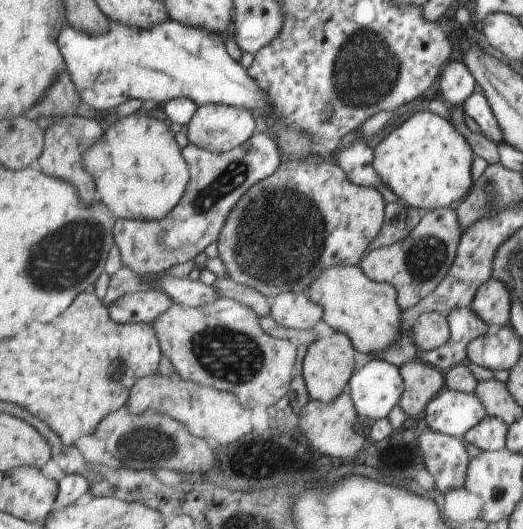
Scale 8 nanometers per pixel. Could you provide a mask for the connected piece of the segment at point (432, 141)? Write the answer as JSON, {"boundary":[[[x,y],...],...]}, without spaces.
{"boundary":[[[426,109],[414,112],[373,149],[372,168],[400,200],[421,211],[446,209],[469,192],[472,152],[467,139],[444,118]]]}

